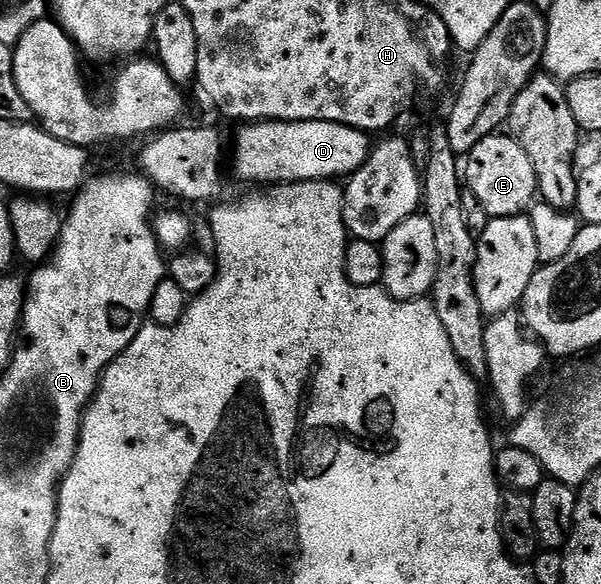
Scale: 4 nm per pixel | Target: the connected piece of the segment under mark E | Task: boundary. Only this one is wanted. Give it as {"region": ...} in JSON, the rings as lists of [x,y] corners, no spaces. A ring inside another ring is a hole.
{"region":[[[510,134],[486,136],[471,152],[466,153],[465,184],[485,206],[488,217],[518,216],[526,213],[536,203],[539,183],[529,162],[529,154]]]}

